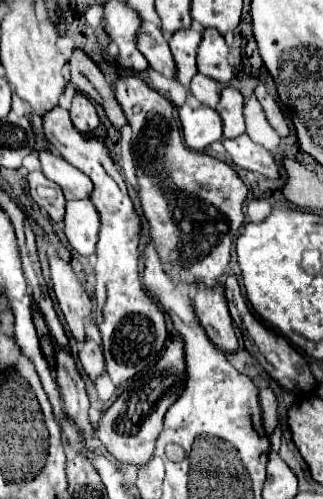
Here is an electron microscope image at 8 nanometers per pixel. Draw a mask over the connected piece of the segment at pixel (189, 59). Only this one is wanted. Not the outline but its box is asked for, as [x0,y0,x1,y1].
[169,28,201,88]

